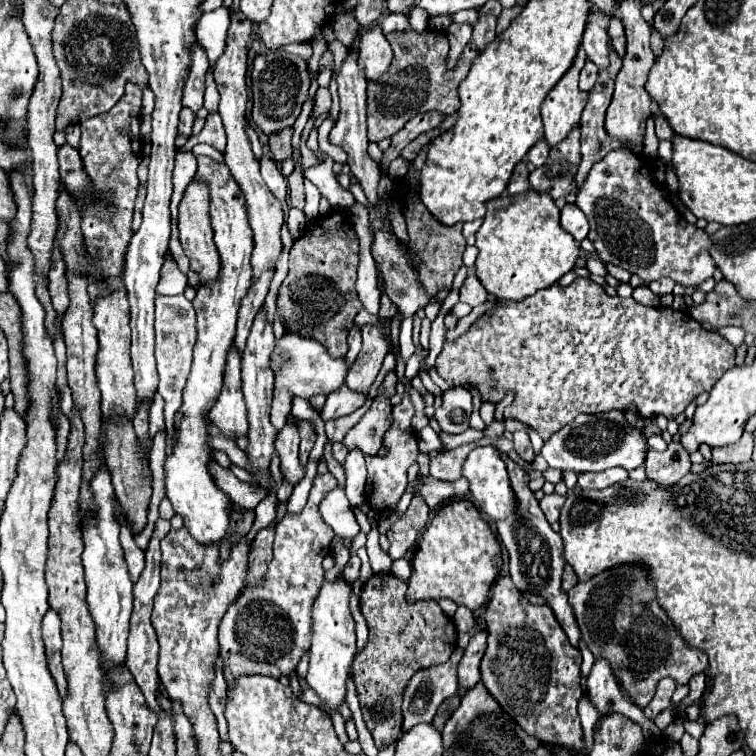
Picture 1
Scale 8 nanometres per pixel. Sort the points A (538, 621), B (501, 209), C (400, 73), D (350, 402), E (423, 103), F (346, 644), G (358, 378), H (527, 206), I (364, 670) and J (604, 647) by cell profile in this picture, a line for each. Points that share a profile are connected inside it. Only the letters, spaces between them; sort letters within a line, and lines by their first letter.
A
B H
C E
D
F
G
I
J

